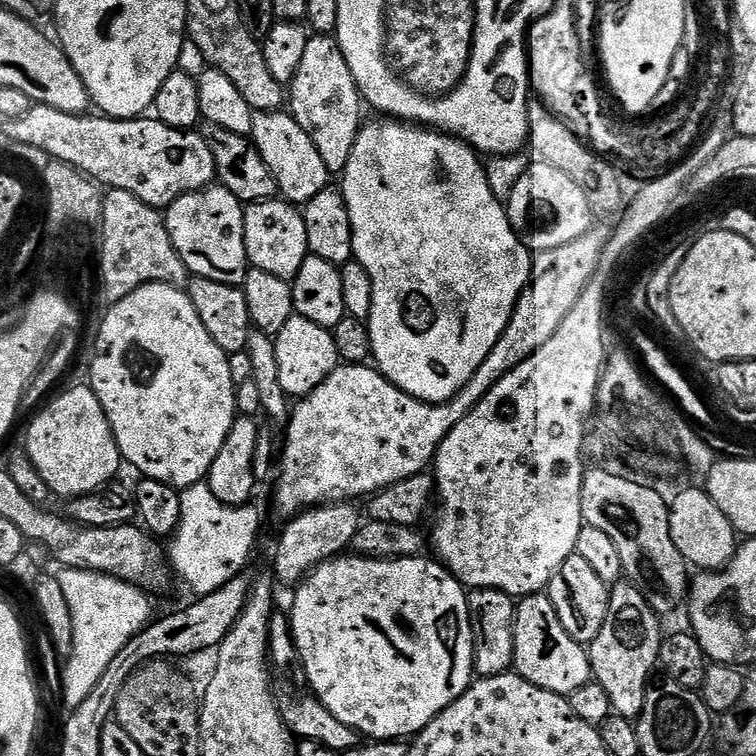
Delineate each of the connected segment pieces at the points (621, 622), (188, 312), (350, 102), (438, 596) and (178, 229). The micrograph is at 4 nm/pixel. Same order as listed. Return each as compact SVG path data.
M617 583L608 594L606 622L602 622L598 638L588 648L592 680L606 690L613 713L633 722L645 715L644 693L650 687L652 668L654 672L660 659L660 620L633 584Z
M147 284L134 294L126 294L117 304L107 309L100 328L95 329L96 349L92 355L92 365L88 384L93 394L102 402L102 410L106 410L106 418L112 427L116 445L120 448L121 457L128 460L141 473L141 477L157 480L170 487L183 490L195 484L207 481L210 466L214 466L214 458L218 458L218 450L222 450L222 442L226 442L226 434L230 434L230 426L238 419L236 411L236 384L230 376L229 355L219 348L218 343L210 336L209 330L203 325L195 306L192 304L187 291L175 288L169 284Z
M328 34L313 35L306 46L306 54L302 54L298 74L290 85L290 115L296 119L298 126L302 126L302 130L306 130L306 134L310 134L310 142L318 146L318 154L322 154L322 162L326 162L329 173L343 173L346 162L350 162L356 135L362 127L360 108L362 109L362 101L360 91L354 82L354 74L350 74L350 66L346 66L346 58L340 47L336 45L335 39Z
M341 554L333 556L325 564L320 564L314 571L309 572L295 589L297 592L296 597L292 600L290 621L293 641L301 662L304 664L307 687L313 688L315 698L338 722L352 728L361 737L369 736L367 739L372 742L400 742L405 738L415 737L416 733L421 732L438 713L446 710L446 706L455 702L474 679L472 671L474 650L472 649L472 631L468 617L468 592L443 564L432 558L424 559L423 555L419 555L405 560L373 560L370 556Z
M209 186L200 192L180 196L166 209L170 242L193 277L229 285L243 285L250 269L246 252L245 205L223 186Z

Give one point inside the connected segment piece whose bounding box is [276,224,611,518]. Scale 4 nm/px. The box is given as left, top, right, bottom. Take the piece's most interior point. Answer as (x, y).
(356, 434)

